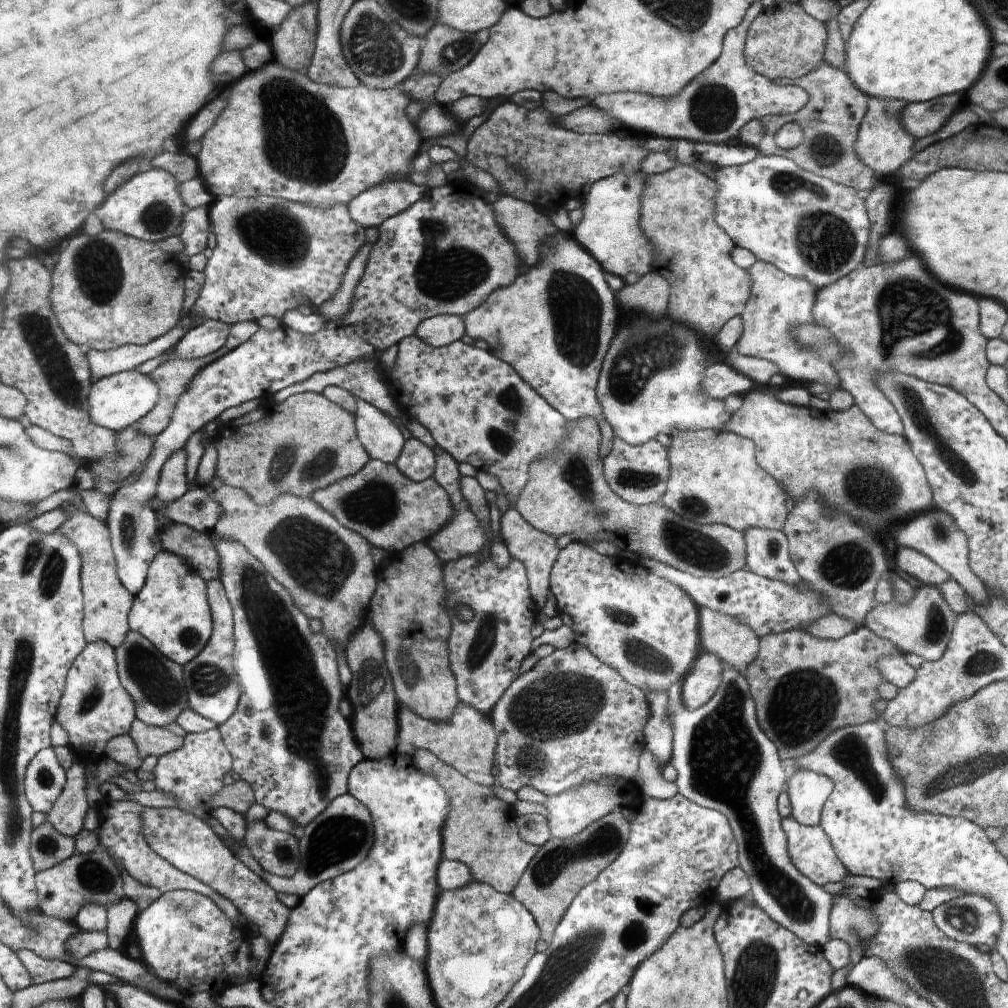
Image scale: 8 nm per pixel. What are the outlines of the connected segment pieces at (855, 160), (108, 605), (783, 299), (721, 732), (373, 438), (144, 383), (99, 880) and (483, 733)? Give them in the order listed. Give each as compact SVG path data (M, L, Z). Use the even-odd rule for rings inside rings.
M824 62L806 76L796 79L796 84L809 94L808 104L798 113L770 115L760 120L765 126L765 135L757 146L762 155L778 155L795 162L800 168L851 186L865 195L874 189L879 176L868 168L855 151L855 142L863 118L867 114L869 99L854 83L846 70L837 69ZM787 122L796 122L804 131L804 140L795 149L781 149L774 140L777 130Z
M64 505L71 510L71 517L66 521L66 524L61 528L65 536L73 538L79 546L83 554L83 591L85 594L85 630L89 643L106 641L116 648L121 647L127 640L127 636L132 632L131 627L131 612L135 605L135 595L133 595L119 573L119 562L115 553L113 542L113 532L111 526L106 521L98 520L94 515L82 509L76 509L72 506Z
M756 261L748 270L751 272L752 292L751 300L748 301L747 308L744 309L742 315L744 329L742 331L739 342L736 344L740 355L756 357L769 360L779 366L779 372L785 377L793 380L810 380L810 382L820 382L826 385L830 390L842 389L841 380L838 371L818 352L812 348L806 348L802 342L796 338L796 330L800 325L815 325L814 306L817 300L816 290L812 288L812 283L805 278L796 278L786 274L779 267L772 263L764 261Z
M723 663L721 683L710 700L699 709L685 708L674 688L667 690L667 711L674 734L674 751L670 761L677 770L678 792L701 807L727 815L738 840L739 867L748 875L750 900L765 911L780 926L799 935L805 943L823 946L831 940L830 916L835 896L806 878L792 862L790 843L783 829L778 800L786 787L789 775L787 764L779 757L776 745L762 732L757 721L755 702L744 673Z
M356 395L353 397L356 400L354 415L359 441L372 459L395 464L406 441L400 428L371 403Z
M138 370L116 373L97 379L91 392L93 419L106 428L122 432L147 417L161 399L161 388L150 375Z
M104 848L93 853L77 852L74 857L58 866L37 874L40 910L51 917L76 925L80 911L89 904L102 905L109 909L128 898L123 873L116 858Z
M461 702L449 721L433 721L422 718L401 704L399 725L400 756L412 759L417 750L426 749L463 775L467 775L468 780L487 787L497 785L497 778L492 775L491 769L495 765L497 732L493 727L490 714L484 714L474 706Z

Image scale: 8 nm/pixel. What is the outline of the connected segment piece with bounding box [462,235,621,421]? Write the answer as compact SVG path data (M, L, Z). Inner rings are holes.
M571 235L566 239L548 239L551 245L545 249L544 258L540 260L536 270L530 270L522 274L520 278L507 287L502 287L492 293L486 302L471 310L466 317L463 317L465 334L471 336L474 340L480 339L488 343L488 351L496 358L503 359L508 365L515 367L518 373L557 411L560 411L568 421L577 421L584 417L598 418L602 417L603 407L598 397L599 374L602 372L603 362L606 358L608 349L611 348L611 342L618 333L618 323L621 314L619 313L619 302L616 293L608 286L605 279L605 271L600 266L599 261L594 258L586 249L584 249Z

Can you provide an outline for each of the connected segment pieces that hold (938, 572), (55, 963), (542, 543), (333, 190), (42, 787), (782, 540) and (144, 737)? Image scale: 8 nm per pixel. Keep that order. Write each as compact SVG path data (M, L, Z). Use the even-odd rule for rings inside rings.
M898 547L895 562L904 574L924 582L925 585L939 587L951 578L943 568L940 568L939 564L932 562L927 555L908 547Z
M22 949L18 954L27 964L28 970L31 971L36 985L70 978L73 974L76 974L78 967L68 961L42 958L33 950Z
M509 508L502 513L500 532L511 556L521 560L524 566L527 567L527 577L530 579L531 597L535 599L536 604L542 608L547 599L547 594L550 591L549 576L559 556L559 547L556 543L556 538L528 524L515 508Z
M272 60L269 63L264 63L257 71L249 71L239 78L232 86L228 87L226 95L230 100L228 109L221 114L216 126L203 138L203 149L198 155L201 176L217 199L221 197L256 198L264 196L285 198L292 202L310 203L311 205L326 205L327 207L340 203L347 205L360 193L368 192L375 185L387 184L392 177L403 177L404 175L394 175L394 172L408 170L408 166L412 164L412 160L416 156L418 144L420 144L420 134L414 130L414 124L406 112L410 97L408 94L404 94L404 90L396 87L386 90L372 89L362 84L348 88L331 87L313 81L308 78L306 72L290 70L276 60Z
M53 747L36 755L27 770L26 782L27 795L35 810L47 815L59 801L68 781L68 771L60 764Z
M754 528L746 532L746 568L770 581L782 581L795 587L802 582L789 555L784 531Z
M136 719L131 732L131 737L139 748L139 756L142 759L148 756L163 757L168 753L181 749L186 742L184 736L176 734L166 728L149 725L143 720Z

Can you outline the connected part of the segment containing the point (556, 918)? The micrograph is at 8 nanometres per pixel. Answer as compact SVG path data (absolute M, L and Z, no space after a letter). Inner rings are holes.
M620 811L608 813L567 839L550 837L538 847L531 864L511 892L532 913L539 928L538 952L546 950L572 899L623 852L630 836L629 821Z

